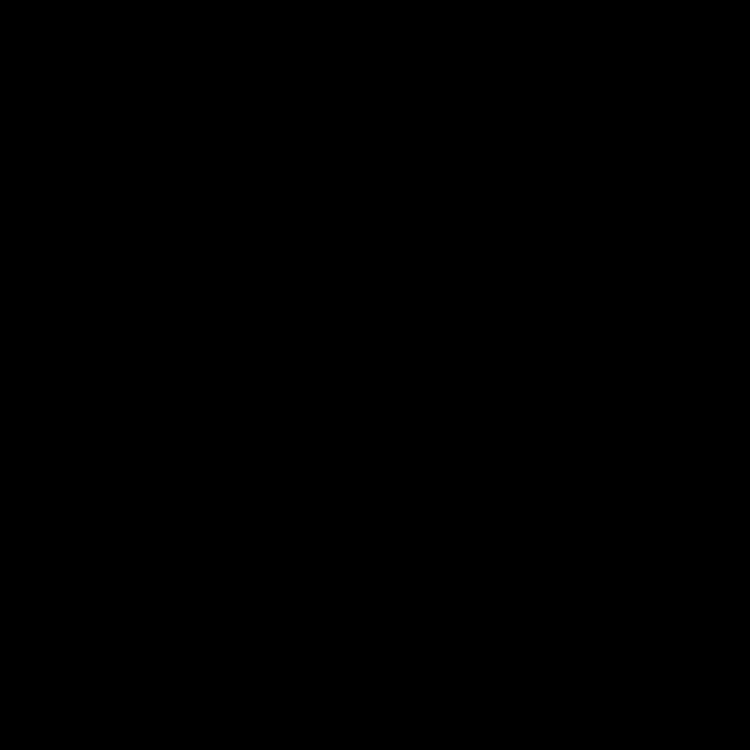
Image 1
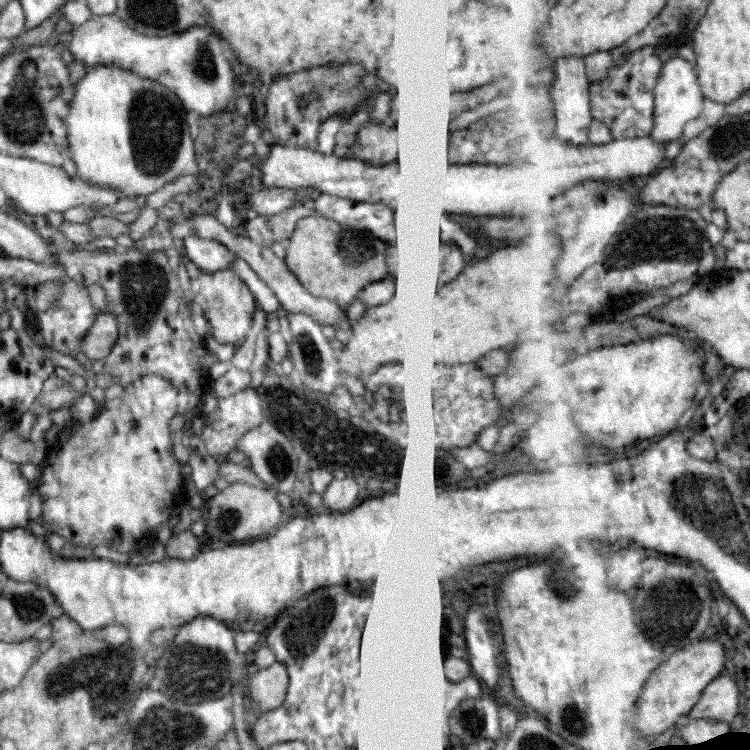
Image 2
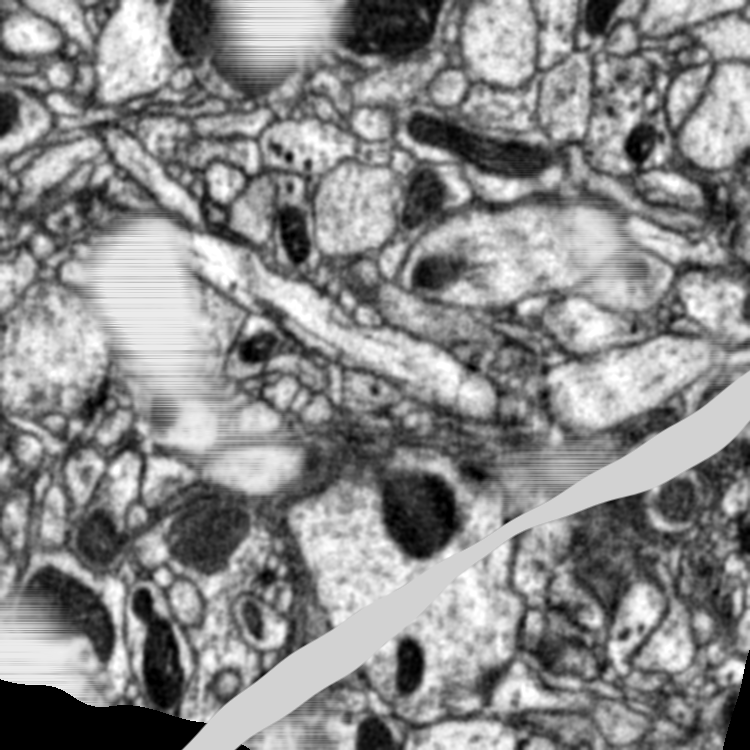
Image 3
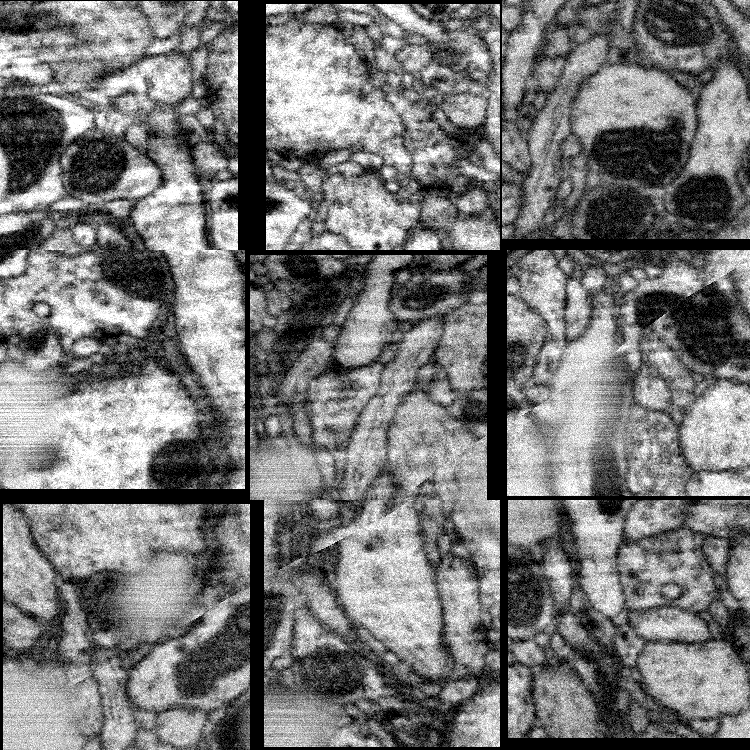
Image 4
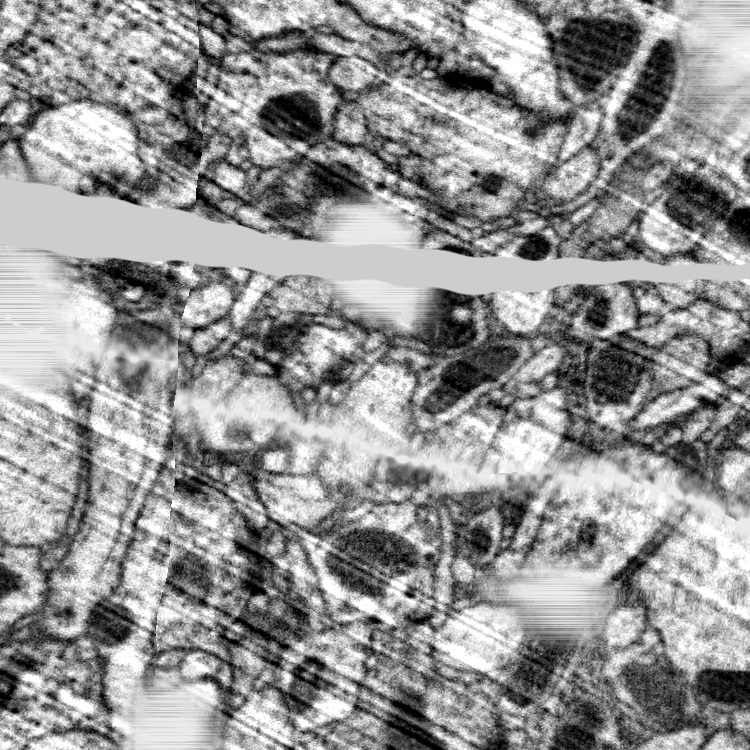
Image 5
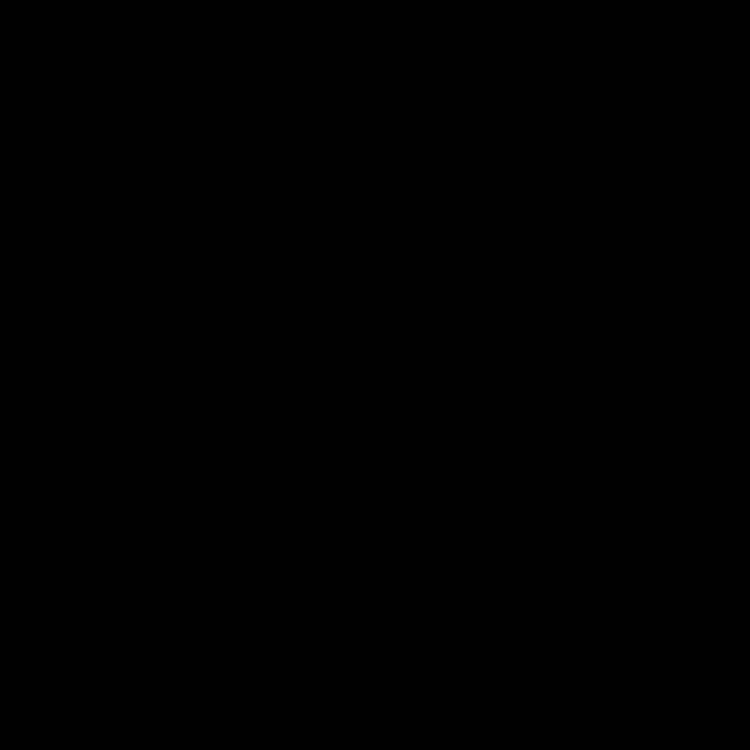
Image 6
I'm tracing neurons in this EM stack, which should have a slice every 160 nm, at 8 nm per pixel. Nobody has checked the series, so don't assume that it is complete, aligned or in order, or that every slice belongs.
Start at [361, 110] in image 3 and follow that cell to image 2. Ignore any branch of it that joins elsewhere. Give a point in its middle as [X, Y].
[265, 201]

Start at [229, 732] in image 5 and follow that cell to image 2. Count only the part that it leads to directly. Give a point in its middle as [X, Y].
[748, 196]

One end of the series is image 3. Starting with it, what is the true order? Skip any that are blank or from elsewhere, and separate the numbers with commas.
3, 4, 2, 5

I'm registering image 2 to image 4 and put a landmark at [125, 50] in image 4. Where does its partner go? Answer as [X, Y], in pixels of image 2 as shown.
[76, 643]

